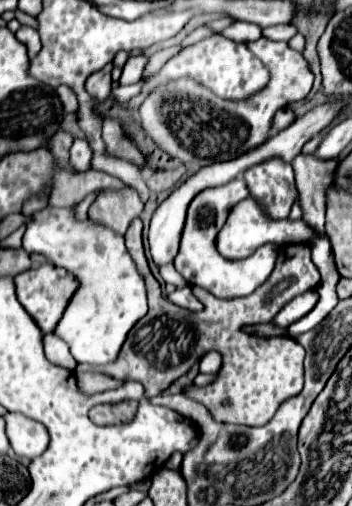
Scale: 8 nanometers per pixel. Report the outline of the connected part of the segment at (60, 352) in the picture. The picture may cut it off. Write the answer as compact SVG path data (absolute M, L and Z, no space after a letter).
M54 334L44 336L44 352L46 352L46 358L50 362L54 362L56 366L62 366L66 370L74 370L76 360L72 358L68 346L60 338L54 338Z

